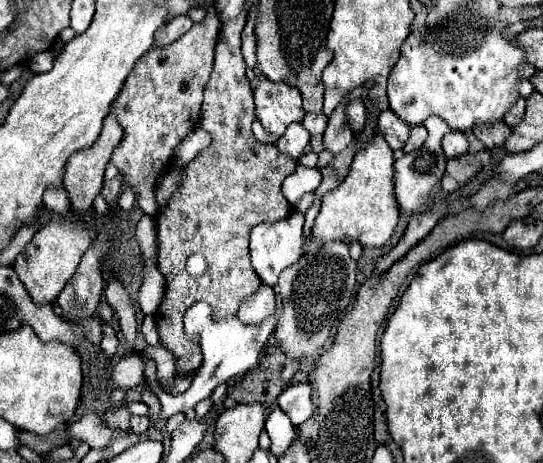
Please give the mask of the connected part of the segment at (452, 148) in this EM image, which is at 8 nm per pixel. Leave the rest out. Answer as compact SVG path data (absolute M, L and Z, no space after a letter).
M453 130L453 132L449 132L447 136L443 136L441 146L443 146L443 152L445 152L447 158L455 158L455 156L465 154L469 144L467 144L467 138L463 136L463 132Z

